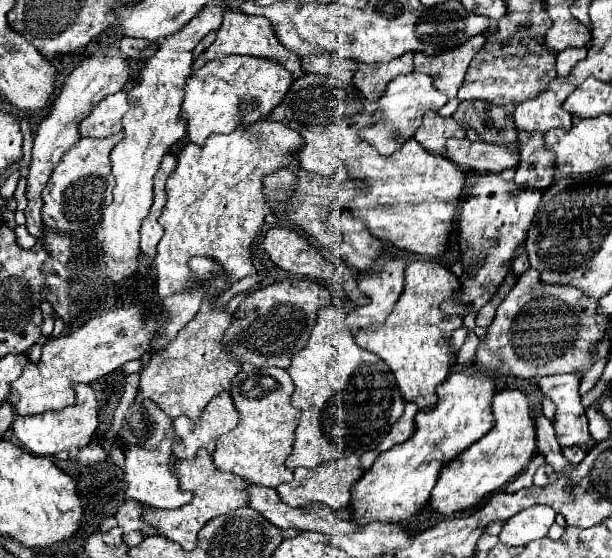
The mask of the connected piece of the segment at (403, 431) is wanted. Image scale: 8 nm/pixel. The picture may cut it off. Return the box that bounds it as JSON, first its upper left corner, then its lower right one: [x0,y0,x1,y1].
[377,402,419,452]

